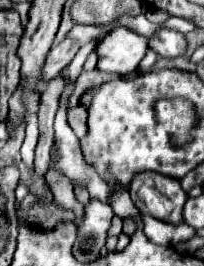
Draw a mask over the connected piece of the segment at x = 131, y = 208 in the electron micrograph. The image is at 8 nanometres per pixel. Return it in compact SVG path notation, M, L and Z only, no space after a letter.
M121 191L117 195L111 197L111 207L115 211L117 217L125 219L125 217L133 217L133 219L139 219L139 209L133 205L131 197L127 191Z

